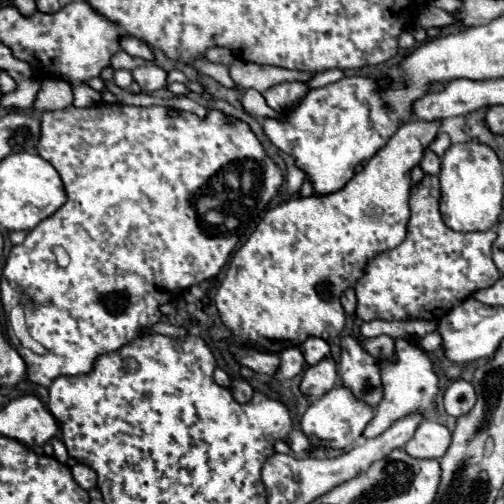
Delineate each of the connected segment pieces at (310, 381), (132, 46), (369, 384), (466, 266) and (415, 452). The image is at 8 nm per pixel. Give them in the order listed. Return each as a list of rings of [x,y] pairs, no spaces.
[[[322,359],[318,365],[308,367],[302,381],[300,381],[300,391],[304,395],[312,397],[322,397],[326,395],[334,385],[338,383],[338,371],[336,363],[332,359]]]
[[[124,35],[122,41],[120,41],[120,45],[122,45],[122,49],[124,49],[128,55],[132,55],[132,57],[140,57],[140,59],[144,59],[144,61],[148,61],[148,63],[154,61],[154,51],[152,51],[152,47],[146,45],[144,41],[136,39],[136,37]]]
[[[352,335],[340,339],[342,359],[340,359],[340,379],[352,387],[352,393],[366,403],[376,407],[382,399],[382,383],[380,383],[380,369],[376,367],[376,359],[366,353],[360,341]]]
[[[426,175],[420,185],[410,191],[410,223],[406,239],[384,253],[378,253],[364,267],[364,275],[356,281],[356,317],[362,321],[402,321],[426,319],[438,321],[450,309],[472,297],[472,293],[492,287],[500,279],[500,271],[492,263],[492,243],[496,231],[458,233],[444,225],[438,211],[440,185],[438,177]]]
[[[424,419],[414,437],[406,443],[404,451],[416,459],[440,459],[450,445],[450,437],[446,425],[434,419]]]

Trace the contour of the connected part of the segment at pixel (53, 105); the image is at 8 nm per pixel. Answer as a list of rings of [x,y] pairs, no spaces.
[[[48,79],[42,83],[40,93],[34,101],[36,111],[64,109],[72,105],[72,87],[64,79]]]

